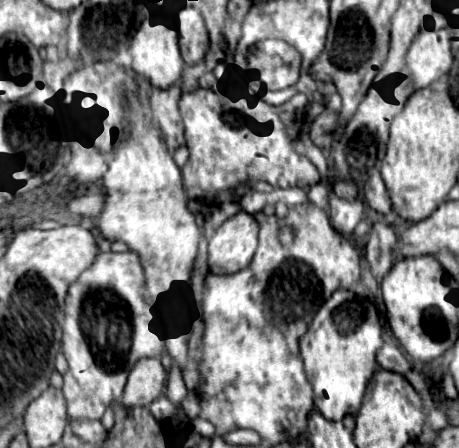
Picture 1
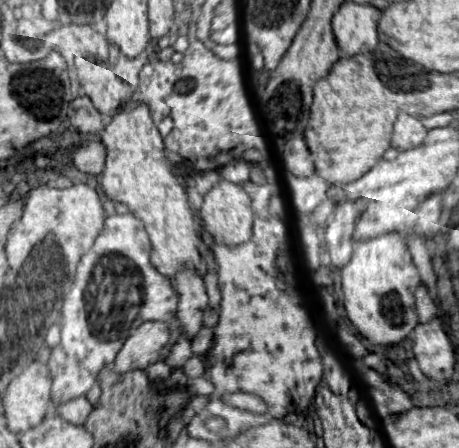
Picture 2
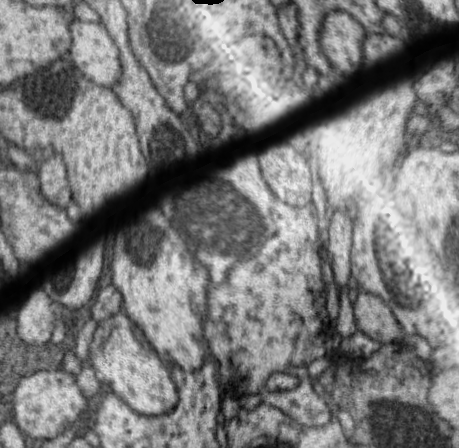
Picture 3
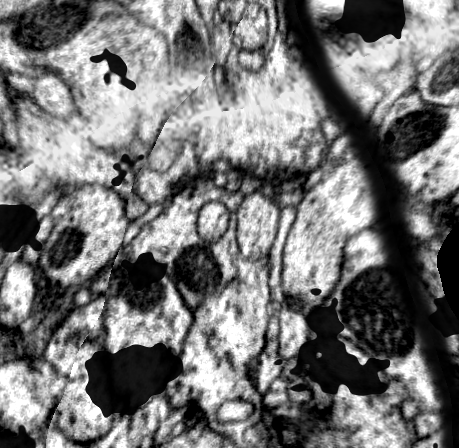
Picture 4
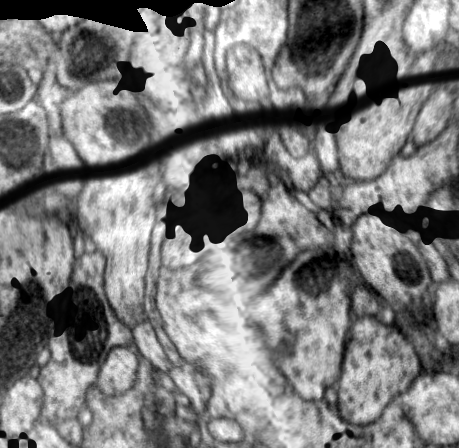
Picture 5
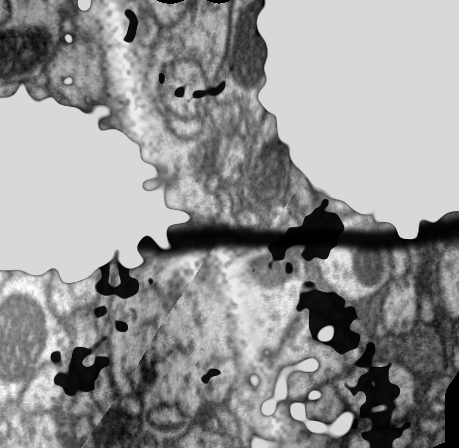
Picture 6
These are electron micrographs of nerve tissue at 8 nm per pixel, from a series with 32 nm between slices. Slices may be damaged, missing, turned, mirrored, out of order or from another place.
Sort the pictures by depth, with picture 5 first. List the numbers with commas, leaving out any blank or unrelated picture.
5, 4, 6, 2, 1, 3

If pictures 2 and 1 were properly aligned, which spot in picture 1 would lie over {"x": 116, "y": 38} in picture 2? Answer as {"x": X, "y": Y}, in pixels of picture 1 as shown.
{"x": 144, "y": 67}

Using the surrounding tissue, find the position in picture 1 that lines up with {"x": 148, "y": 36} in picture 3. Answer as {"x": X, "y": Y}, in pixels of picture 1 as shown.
{"x": 372, "y": 43}

